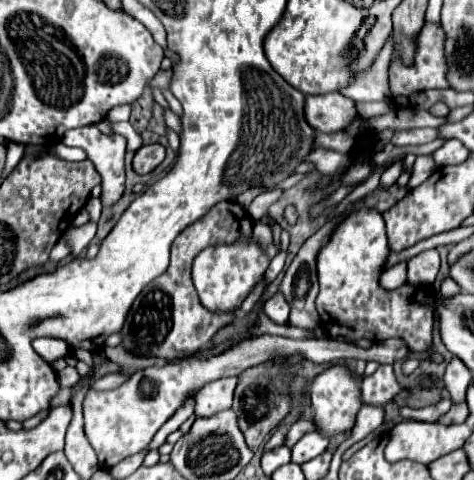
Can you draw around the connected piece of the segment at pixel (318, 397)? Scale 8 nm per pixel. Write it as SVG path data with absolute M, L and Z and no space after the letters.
M334 365L326 369L322 375L312 379L310 383L310 395L312 395L312 407L314 407L314 419L318 425L318 431L324 435L336 435L342 431L348 431L354 427L356 413L362 407L360 401L360 377L350 373L346 365Z

